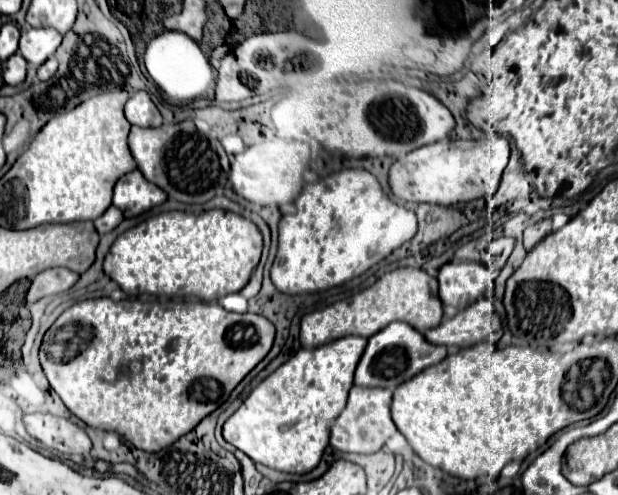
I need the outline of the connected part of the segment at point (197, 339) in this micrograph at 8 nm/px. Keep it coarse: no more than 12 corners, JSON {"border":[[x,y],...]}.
{"border":[[213,303],[68,307],[40,365],[72,415],[156,453],[266,357]]}

